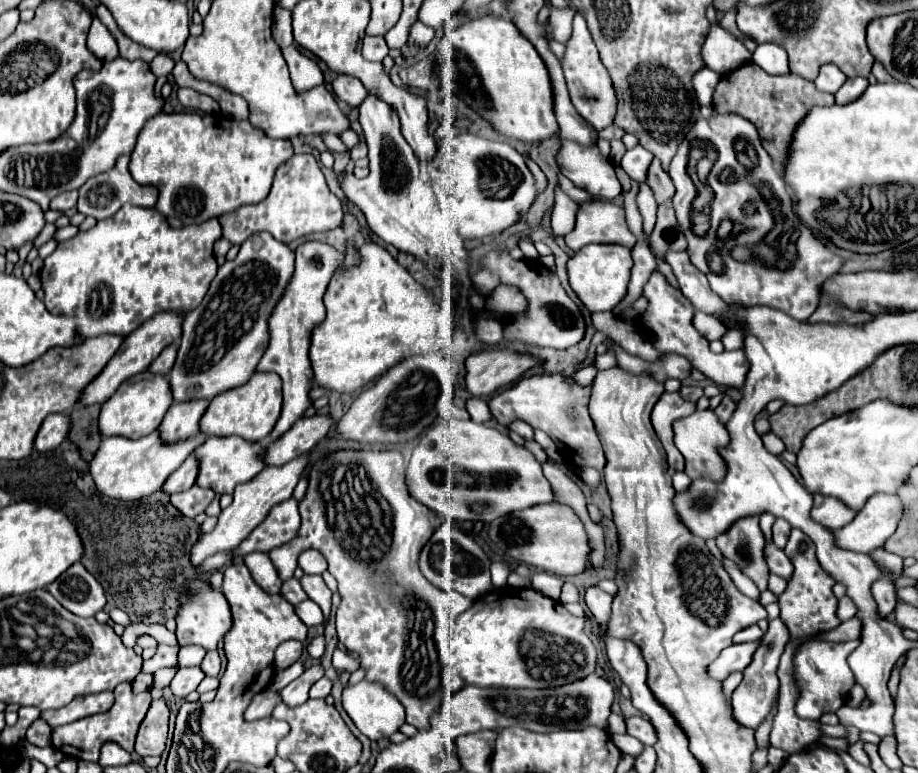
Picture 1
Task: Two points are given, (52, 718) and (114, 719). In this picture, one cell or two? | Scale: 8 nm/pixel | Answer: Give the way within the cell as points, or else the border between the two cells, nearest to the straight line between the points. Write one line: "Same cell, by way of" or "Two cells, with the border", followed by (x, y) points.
Two cells, with the border (53, 730), (86, 717), (107, 713), (114, 706), (115, 697), (113, 692)

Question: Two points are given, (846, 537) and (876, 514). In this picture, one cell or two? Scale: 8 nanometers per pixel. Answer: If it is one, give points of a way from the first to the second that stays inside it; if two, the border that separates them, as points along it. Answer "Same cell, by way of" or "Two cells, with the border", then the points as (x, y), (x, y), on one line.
Same cell, by way of (862, 524)

